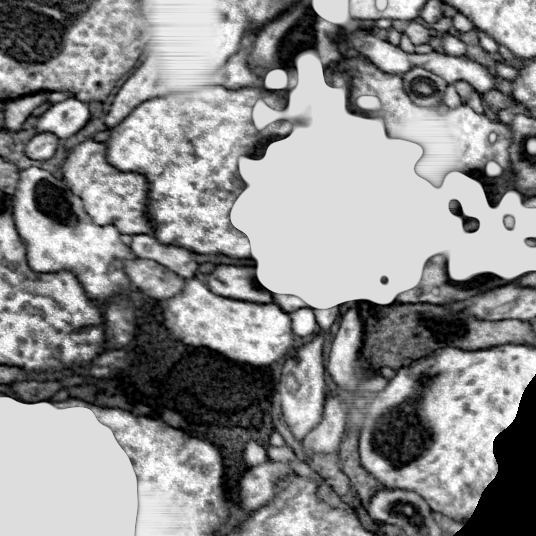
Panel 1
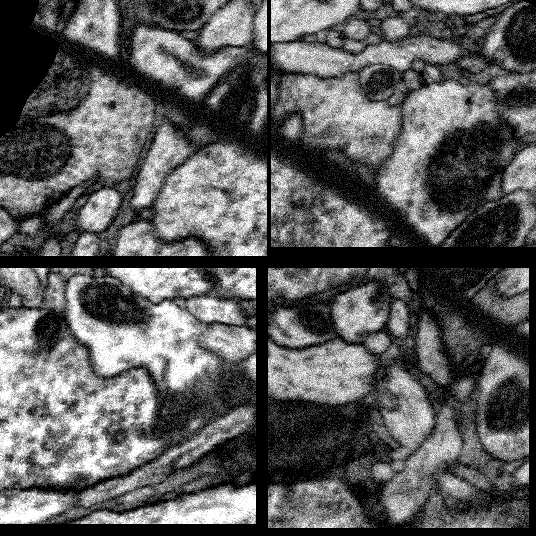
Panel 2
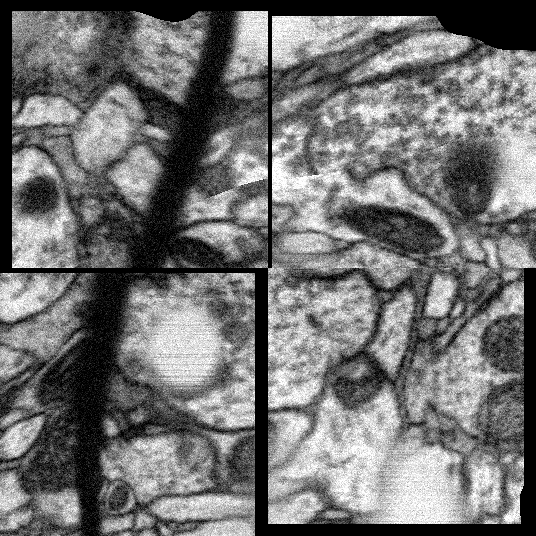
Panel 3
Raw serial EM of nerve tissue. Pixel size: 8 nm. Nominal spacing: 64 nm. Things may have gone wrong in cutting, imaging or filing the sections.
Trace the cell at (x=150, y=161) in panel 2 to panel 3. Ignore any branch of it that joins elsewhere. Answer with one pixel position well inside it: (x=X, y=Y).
(x=394, y=337)

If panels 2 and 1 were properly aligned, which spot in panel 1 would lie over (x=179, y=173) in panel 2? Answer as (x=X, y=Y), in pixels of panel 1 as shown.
(x=152, y=109)

